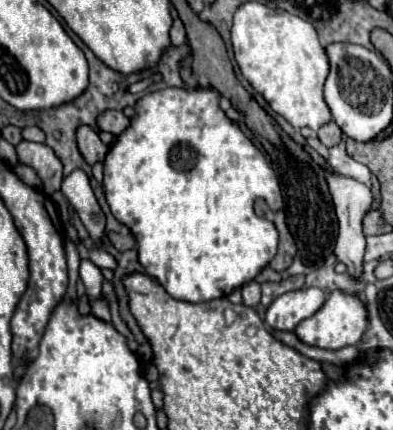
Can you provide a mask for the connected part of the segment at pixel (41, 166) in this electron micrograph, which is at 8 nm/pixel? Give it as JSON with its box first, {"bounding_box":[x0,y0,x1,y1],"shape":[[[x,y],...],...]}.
{"bounding_box":[16,140,62,194],"shape":[[[22,140],[16,146],[16,152],[18,152],[18,158],[22,164],[32,166],[38,172],[38,176],[44,182],[46,194],[54,194],[56,190],[60,190],[62,166],[60,166],[60,158],[56,158],[56,154],[52,154],[50,146]]]}

